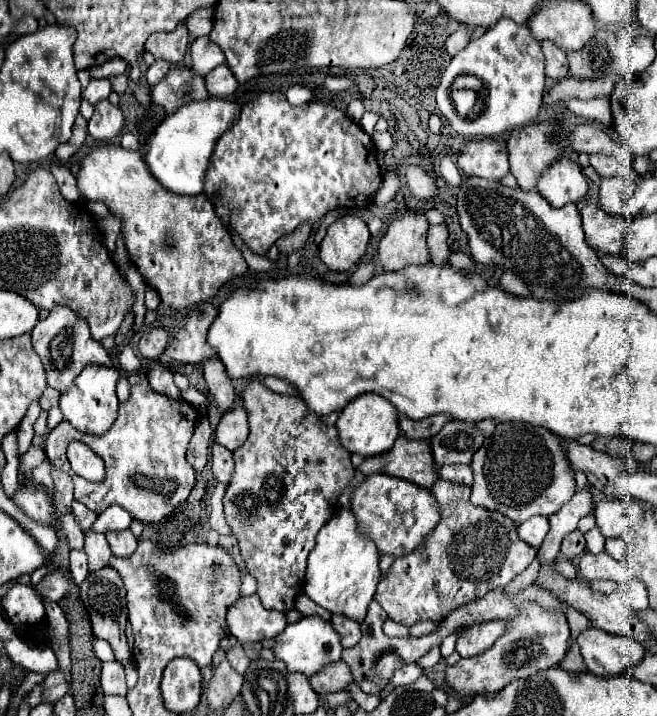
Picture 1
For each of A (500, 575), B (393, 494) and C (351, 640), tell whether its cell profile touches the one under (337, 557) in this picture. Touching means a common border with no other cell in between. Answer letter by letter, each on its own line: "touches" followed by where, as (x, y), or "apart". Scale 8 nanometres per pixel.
A: touches (376, 587)
B: touches (363, 534)
C: touches (345, 617)

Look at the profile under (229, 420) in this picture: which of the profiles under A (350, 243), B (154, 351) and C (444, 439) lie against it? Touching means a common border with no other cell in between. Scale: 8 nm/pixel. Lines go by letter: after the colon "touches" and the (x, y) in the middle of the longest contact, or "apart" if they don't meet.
A: apart
B: apart
C: apart

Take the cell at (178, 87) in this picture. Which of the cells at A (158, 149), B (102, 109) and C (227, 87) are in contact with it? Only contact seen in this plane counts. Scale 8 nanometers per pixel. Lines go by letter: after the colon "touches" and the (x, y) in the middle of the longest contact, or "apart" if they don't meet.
A: touches (188, 103)
B: apart
C: touches (206, 88)

